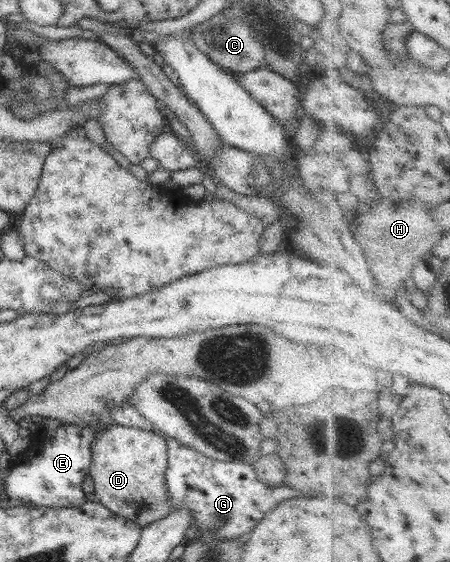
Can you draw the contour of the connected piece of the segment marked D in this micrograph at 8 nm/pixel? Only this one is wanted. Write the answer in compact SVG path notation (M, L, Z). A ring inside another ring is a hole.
M115 422L100 431L93 442L93 461L89 475L93 478L93 492L110 512L138 523L142 528L166 518L173 510L166 480L167 439L157 431L120 426Z

